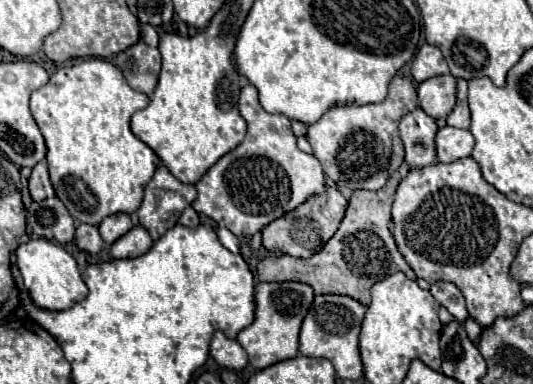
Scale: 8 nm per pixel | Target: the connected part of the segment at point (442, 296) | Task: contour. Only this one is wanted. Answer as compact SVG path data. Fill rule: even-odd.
M436 282L436 284L430 286L430 292L460 324L464 324L470 318L466 304L464 304L464 296L458 292L458 288L454 284Z

